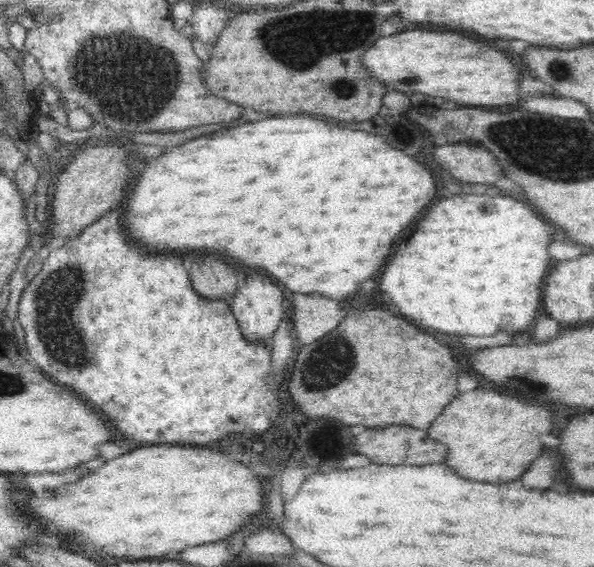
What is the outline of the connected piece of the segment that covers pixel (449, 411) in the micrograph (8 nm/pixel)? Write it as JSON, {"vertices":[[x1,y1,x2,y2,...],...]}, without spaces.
{"vertices":[[478,388,472,392,461,392,442,410,442,414,427,428,432,439,446,445,448,454,444,463,452,467,467,480,484,483,508,482,520,478,526,468,542,454,544,444,540,440,542,434,552,434,554,430,554,412,544,404,532,404,524,398,516,398,510,394,502,394,496,388]]}

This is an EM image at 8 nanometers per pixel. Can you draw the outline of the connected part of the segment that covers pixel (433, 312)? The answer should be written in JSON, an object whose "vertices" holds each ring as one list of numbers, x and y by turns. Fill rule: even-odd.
{"vertices":[[466,194,466,196,446,198,446,200,440,200,440,202,432,204,430,210,426,212,426,216,418,222,412,236,398,244,398,248,394,252,396,258,392,262,388,262,388,266,386,266,384,274,382,274,382,280,380,280,380,288,394,298,400,314,404,314,414,324,424,324,424,326,430,326,434,330,448,332,448,334,460,334,460,336,464,336,464,334,494,336,496,332,508,332,512,336,512,334,518,334,520,330,530,328,530,324,534,324,534,320,538,316,538,308,540,308,540,300,542,300,542,278,546,276,546,272,550,268,548,244,552,240,554,240,554,226,550,226,548,222,538,218,536,212,528,204,524,204,520,200,514,200,510,196]]}

